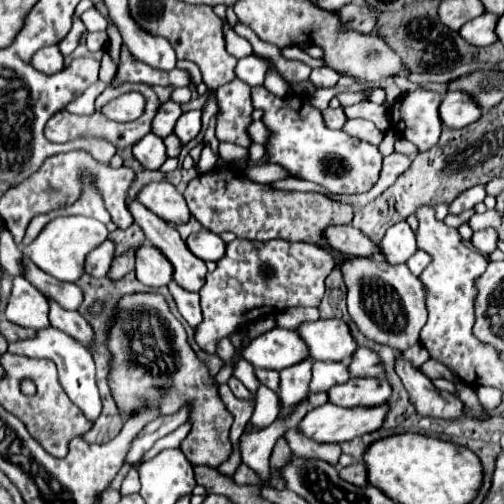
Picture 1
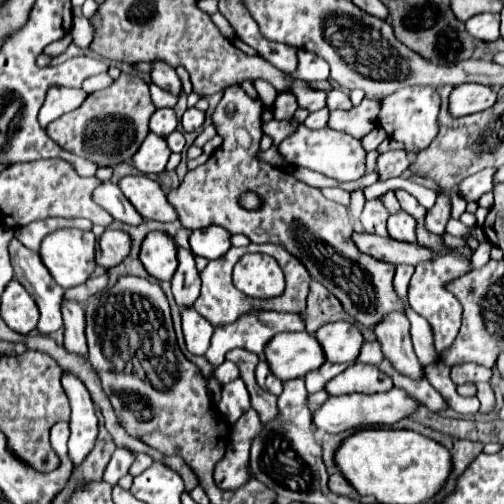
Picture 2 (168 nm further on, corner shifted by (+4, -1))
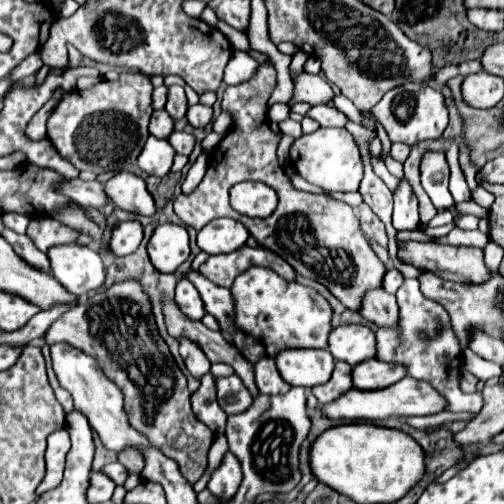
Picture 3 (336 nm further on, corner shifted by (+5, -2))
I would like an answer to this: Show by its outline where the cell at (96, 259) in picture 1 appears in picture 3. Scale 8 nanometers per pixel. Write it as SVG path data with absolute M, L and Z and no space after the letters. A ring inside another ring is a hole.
M136 220L122 222L112 230L112 236L110 236L110 242L108 242L108 250L114 256L128 256L138 248L140 240L142 240L140 222L136 222Z

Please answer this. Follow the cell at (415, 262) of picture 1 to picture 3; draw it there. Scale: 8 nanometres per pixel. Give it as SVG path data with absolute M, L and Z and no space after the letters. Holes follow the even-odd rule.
M388 270L386 272L386 278L384 278L384 290L388 292L388 294L394 294L398 288L400 288L400 284L404 282L404 276L402 276L402 272L400 270Z

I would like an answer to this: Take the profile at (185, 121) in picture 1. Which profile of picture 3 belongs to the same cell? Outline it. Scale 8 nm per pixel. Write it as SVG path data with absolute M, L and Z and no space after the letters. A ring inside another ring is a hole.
M202 104L190 106L188 112L186 112L186 120L188 120L188 124L192 128L204 128L212 120L212 108L210 106L202 106Z

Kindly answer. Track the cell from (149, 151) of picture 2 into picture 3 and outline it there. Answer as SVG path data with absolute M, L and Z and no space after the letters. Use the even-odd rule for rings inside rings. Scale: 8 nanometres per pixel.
M148 136L144 148L138 156L138 168L150 176L166 176L170 172L174 154L176 152L168 140Z

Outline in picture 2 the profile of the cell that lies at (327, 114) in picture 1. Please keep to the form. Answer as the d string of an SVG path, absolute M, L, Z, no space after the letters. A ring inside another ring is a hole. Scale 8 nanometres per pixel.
M321 109L317 113L309 113L307 119L303 121L303 125L309 129L321 129L327 125L327 117L329 117L329 109Z

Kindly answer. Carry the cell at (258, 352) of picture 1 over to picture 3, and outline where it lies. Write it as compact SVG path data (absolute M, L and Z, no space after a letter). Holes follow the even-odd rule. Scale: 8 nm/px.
M284 348L274 360L284 382L292 380L290 386L326 384L334 370L332 354L322 348Z

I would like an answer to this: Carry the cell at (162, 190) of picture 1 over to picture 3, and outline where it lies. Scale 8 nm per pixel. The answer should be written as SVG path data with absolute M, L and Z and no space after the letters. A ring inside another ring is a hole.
M118 172L106 182L104 190L112 198L112 202L126 212L134 212L140 216L156 214L156 204L146 190L146 182L132 172Z

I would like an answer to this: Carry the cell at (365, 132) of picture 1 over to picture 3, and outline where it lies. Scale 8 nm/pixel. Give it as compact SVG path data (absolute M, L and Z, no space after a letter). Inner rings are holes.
M312 106L310 112L308 112L310 118L318 120L320 126L338 126L338 128L344 128L348 118L334 106Z

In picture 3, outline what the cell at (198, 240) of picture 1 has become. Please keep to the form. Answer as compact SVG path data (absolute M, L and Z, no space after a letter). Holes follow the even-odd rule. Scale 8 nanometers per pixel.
M216 218L198 232L198 246L206 254L226 254L232 252L248 240L248 230L230 218Z

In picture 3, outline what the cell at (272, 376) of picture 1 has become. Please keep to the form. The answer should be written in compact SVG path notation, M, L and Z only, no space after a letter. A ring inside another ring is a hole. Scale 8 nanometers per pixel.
M270 356L258 360L254 364L254 372L256 372L256 386L260 394L286 394L290 390L290 384L286 384L280 378L276 364Z

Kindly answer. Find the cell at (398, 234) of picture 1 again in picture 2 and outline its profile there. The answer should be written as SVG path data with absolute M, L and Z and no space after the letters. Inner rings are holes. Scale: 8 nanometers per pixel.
M403 209L387 219L389 237L393 237L397 241L409 241L409 243L413 243L413 239L417 239L415 227L417 227L417 221L409 213L405 213Z

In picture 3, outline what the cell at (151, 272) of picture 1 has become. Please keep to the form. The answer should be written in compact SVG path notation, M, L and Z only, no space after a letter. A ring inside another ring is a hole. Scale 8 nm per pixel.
M160 224L148 240L148 256L156 270L164 274L174 272L190 256L186 228L176 224Z

